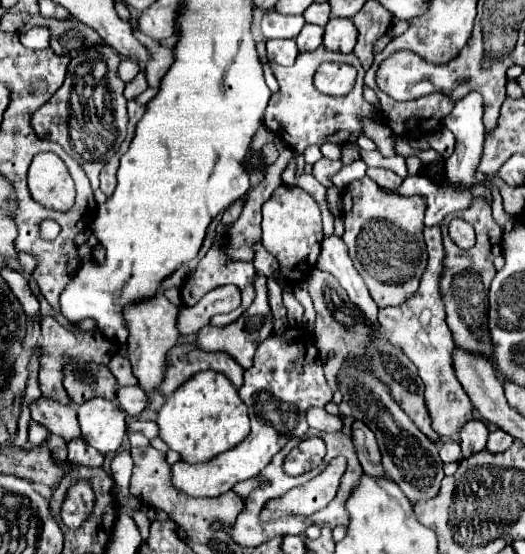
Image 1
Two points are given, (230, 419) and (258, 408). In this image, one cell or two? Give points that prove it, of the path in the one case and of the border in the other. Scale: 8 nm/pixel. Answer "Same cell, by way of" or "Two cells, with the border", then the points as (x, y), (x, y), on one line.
Two cells, with the border (199, 464), (207, 463), (214, 459), (214, 457), (234, 449), (250, 434), (251, 425), (248, 408), (240, 399), (238, 390)

